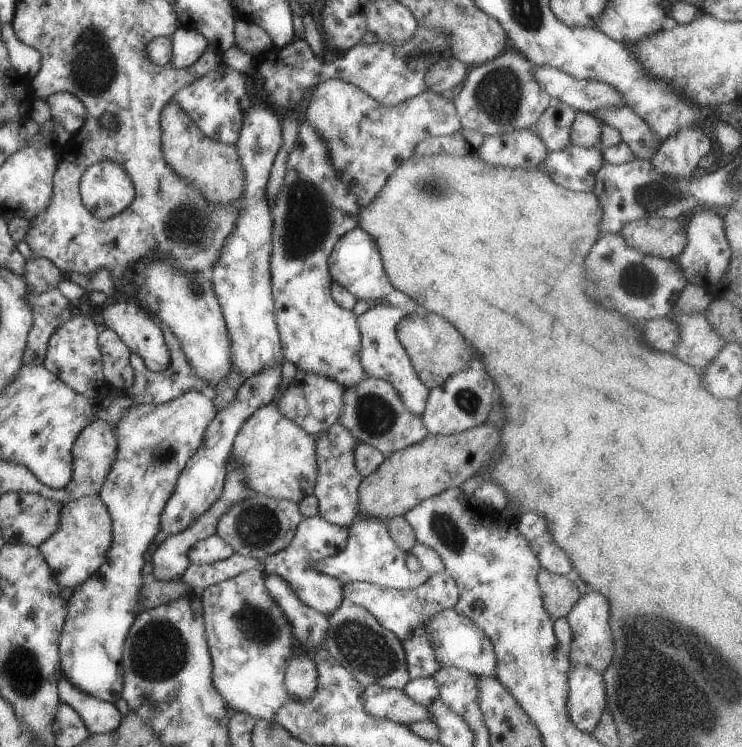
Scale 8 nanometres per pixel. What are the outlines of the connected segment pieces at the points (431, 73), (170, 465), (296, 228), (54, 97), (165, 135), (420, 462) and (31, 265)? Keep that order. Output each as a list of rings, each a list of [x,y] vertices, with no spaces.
[[[456,57],[437,60],[429,66],[425,83],[428,90],[443,95],[447,90],[460,84],[467,75],[469,67]]]
[[[189,390],[170,402],[159,405],[132,405],[127,413],[115,422],[117,453],[110,472],[106,475],[99,497],[106,505],[113,524],[113,539],[106,551],[106,560],[82,585],[77,586],[67,600],[67,615],[59,640],[61,668],[64,676],[83,693],[115,703],[123,692],[123,646],[137,614],[142,612],[138,604],[140,589],[144,583],[142,568],[146,564],[144,554],[152,546],[161,528],[161,514],[172,496],[178,477],[186,463],[203,443],[205,428],[216,416],[212,394]]]
[[[308,121],[302,122],[295,145],[286,157],[283,186],[277,192],[274,204],[269,206],[273,218],[271,289],[284,360],[294,363],[297,370],[326,375],[348,389],[365,379],[367,374],[361,363],[357,316],[351,310],[338,306],[332,298],[334,280],[329,271],[329,258],[338,239],[359,225],[357,216],[361,207],[357,196],[341,181],[330,164],[328,146]]]
[[[69,92],[51,94],[46,102],[50,106],[52,119],[74,136],[84,126],[87,118],[85,104]]]
[[[168,101],[161,110],[162,152],[167,164],[176,174],[195,186],[207,201],[215,205],[234,203],[243,195],[246,177],[236,145],[225,145],[207,137],[199,126],[174,101]]]
[[[486,422],[461,433],[428,433],[422,442],[387,455],[374,472],[360,481],[357,519],[362,518],[362,515],[385,521],[402,517],[425,498],[440,494],[448,487],[460,487],[471,476],[477,475],[484,465],[489,466],[494,457],[497,458],[500,454],[497,452],[499,438],[499,428]]]
[[[32,256],[25,262],[22,277],[27,284],[28,293],[42,294],[47,290],[56,289],[64,274],[51,260]]]

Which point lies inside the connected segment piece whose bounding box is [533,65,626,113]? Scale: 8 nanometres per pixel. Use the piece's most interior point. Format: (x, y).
(583, 95)

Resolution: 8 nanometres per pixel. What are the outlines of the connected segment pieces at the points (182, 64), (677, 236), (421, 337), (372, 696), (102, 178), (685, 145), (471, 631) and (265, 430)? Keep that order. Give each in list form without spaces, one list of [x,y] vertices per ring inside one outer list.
[[[178,27],[172,36],[172,60],[174,69],[193,68],[200,64],[206,46],[210,45],[207,38],[196,29]]]
[[[648,217],[626,223],[619,232],[628,246],[647,255],[676,260],[687,244],[684,222]]]
[[[410,312],[406,315],[397,326],[398,340],[404,345],[414,370],[418,373],[418,378],[430,389],[440,386],[447,378],[456,373],[469,369],[475,365],[475,352],[467,338],[445,318],[434,313],[419,315],[417,312]]]
[[[368,685],[362,694],[366,713],[379,719],[411,725],[431,718],[427,706],[412,700],[404,690]]]
[[[103,160],[90,165],[79,182],[84,206],[98,219],[122,212],[135,195],[130,175],[117,162]]]
[[[686,127],[673,132],[670,137],[660,142],[650,161],[660,174],[670,175],[674,179],[690,177],[694,175],[693,172],[698,167],[698,162],[702,160],[710,148],[710,138],[701,127]]]
[[[444,609],[442,612],[433,614],[425,621],[423,629],[432,645],[435,657],[441,667],[456,667],[467,670],[473,675],[496,677],[497,676],[497,656],[493,649],[492,641],[476,626],[468,617],[464,617],[456,612],[456,609]]]
[[[268,403],[251,414],[240,427],[233,442],[231,456],[235,460],[235,467],[243,472],[248,490],[275,499],[286,499],[300,502],[302,498],[312,495],[318,478],[317,465],[317,437],[306,432],[301,426],[286,418],[277,406]]]

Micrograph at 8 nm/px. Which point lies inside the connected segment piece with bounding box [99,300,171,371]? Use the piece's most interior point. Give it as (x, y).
(132, 323)

